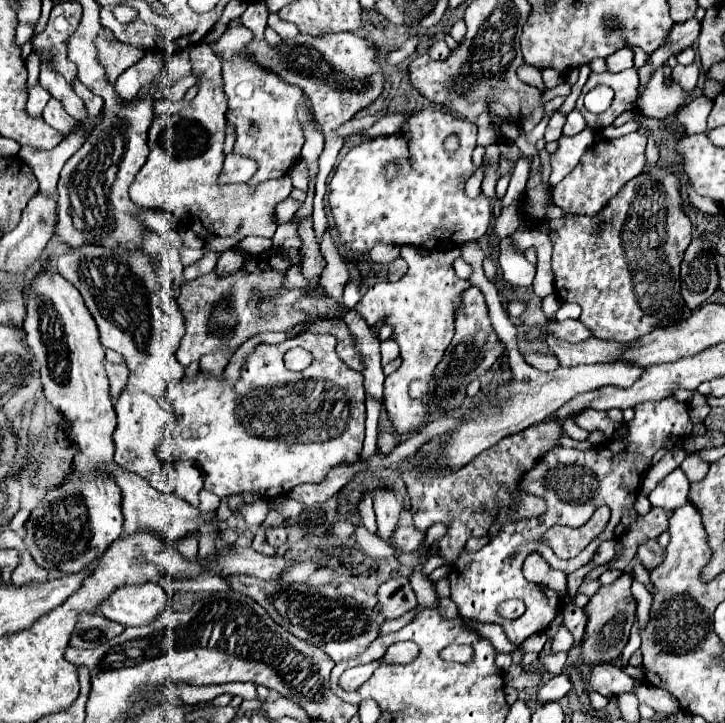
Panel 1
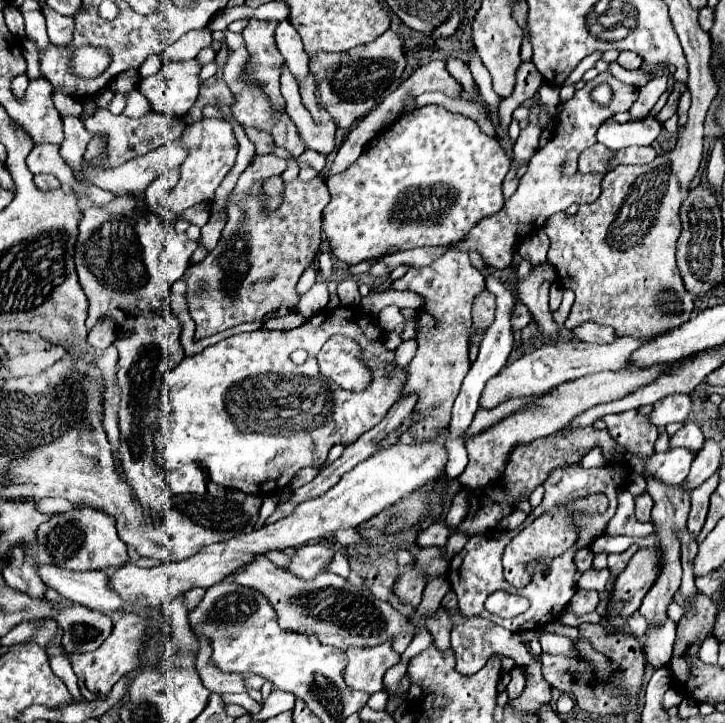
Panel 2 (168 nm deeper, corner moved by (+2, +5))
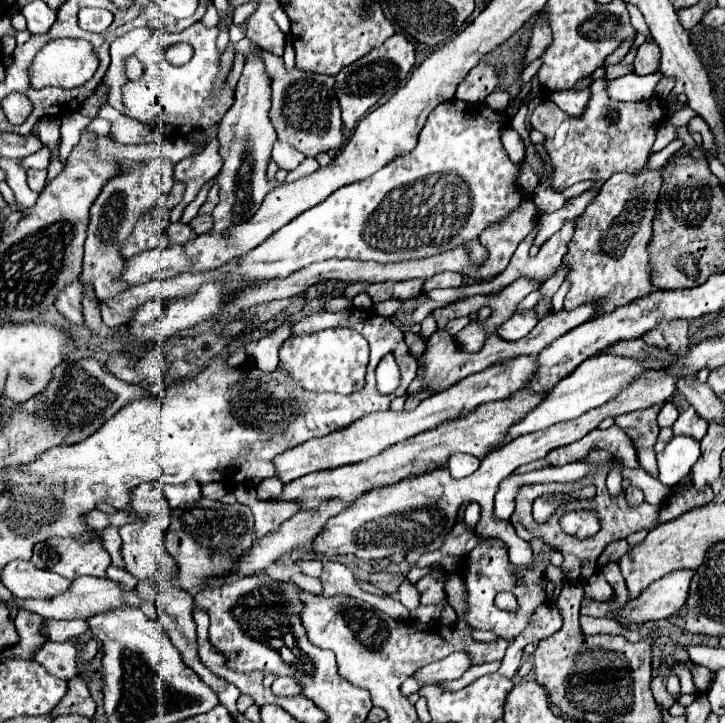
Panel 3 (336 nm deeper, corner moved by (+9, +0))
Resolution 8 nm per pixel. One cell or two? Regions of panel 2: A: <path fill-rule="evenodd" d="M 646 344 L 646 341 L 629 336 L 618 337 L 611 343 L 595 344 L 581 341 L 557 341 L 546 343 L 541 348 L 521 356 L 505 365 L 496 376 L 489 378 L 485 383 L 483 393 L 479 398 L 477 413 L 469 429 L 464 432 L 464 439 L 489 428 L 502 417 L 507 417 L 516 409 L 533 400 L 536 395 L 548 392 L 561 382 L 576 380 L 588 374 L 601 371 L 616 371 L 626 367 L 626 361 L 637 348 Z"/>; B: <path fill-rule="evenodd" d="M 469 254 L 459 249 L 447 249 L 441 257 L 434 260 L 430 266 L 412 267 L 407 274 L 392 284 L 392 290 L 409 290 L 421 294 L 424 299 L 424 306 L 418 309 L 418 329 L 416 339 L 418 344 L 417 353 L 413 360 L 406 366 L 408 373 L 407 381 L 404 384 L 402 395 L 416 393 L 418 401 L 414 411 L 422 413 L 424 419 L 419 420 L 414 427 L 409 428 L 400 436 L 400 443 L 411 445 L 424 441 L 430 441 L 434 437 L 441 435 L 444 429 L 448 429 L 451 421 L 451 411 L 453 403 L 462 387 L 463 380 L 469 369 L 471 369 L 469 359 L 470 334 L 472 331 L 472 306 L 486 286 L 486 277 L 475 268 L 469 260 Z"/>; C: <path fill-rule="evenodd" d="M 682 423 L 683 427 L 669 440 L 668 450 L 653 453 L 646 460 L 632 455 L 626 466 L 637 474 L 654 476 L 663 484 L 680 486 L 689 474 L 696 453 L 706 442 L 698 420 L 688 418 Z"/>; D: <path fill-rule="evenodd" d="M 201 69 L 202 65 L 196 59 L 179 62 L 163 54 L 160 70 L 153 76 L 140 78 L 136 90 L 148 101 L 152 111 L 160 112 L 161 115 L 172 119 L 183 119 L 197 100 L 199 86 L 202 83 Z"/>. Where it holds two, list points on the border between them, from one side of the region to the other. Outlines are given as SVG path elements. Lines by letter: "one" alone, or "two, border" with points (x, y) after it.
A: two, border (534, 396), (528, 395), (505, 400), (491, 409), (478, 408)
B: one
C: two, border (670, 447), (689, 447), (696, 452)
D: one

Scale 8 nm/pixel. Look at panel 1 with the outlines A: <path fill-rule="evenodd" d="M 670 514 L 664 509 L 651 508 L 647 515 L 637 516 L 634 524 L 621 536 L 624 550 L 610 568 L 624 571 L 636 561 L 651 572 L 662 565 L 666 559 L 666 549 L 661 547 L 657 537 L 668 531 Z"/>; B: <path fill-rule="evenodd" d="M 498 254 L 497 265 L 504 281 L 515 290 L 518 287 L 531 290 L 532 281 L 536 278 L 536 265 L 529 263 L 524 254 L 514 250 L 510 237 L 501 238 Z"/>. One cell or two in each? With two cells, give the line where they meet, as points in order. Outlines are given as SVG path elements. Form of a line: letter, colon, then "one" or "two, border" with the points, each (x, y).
A: two, border (656, 538), (645, 537), (637, 545), (635, 560)
B: one

